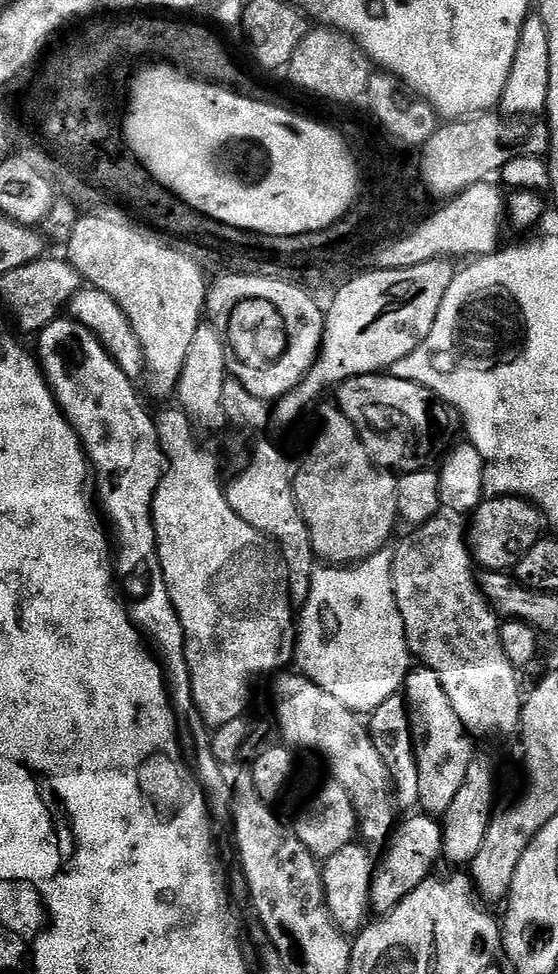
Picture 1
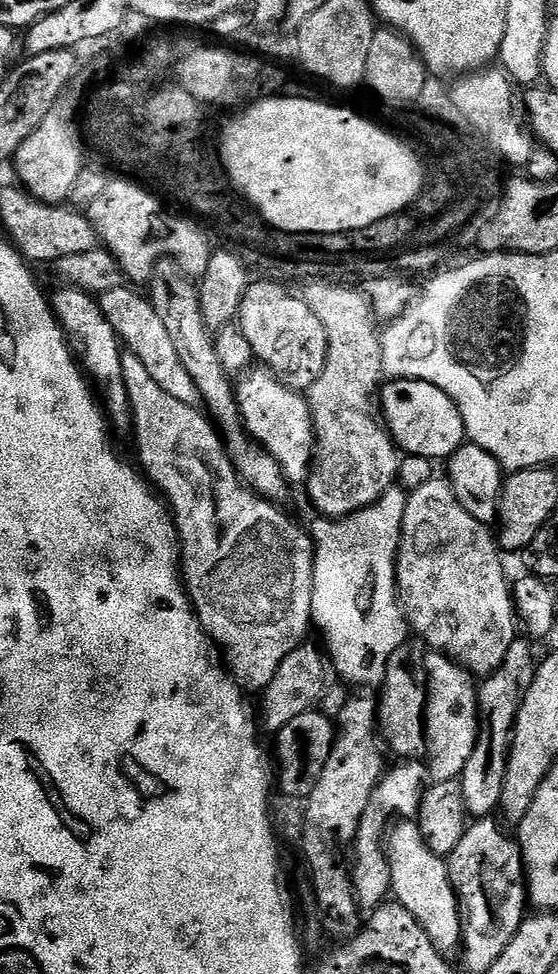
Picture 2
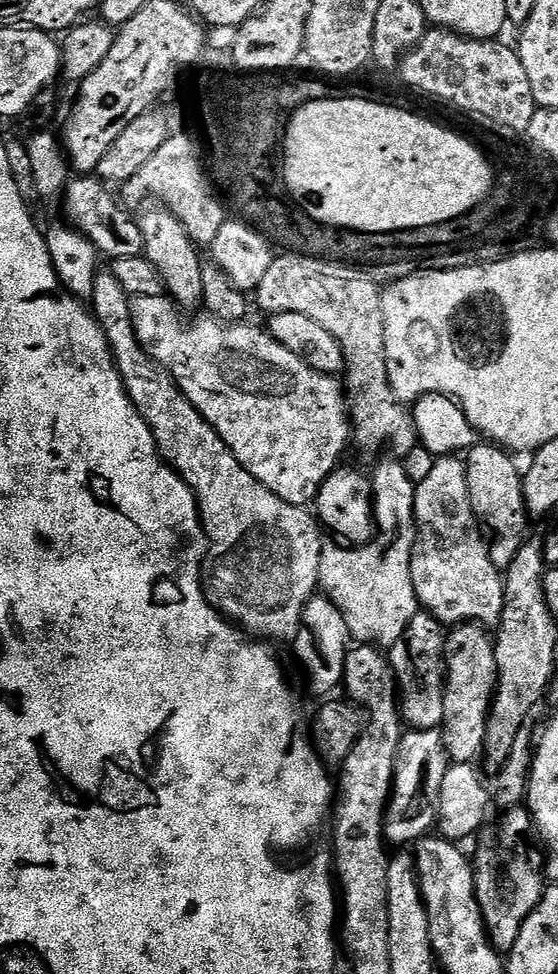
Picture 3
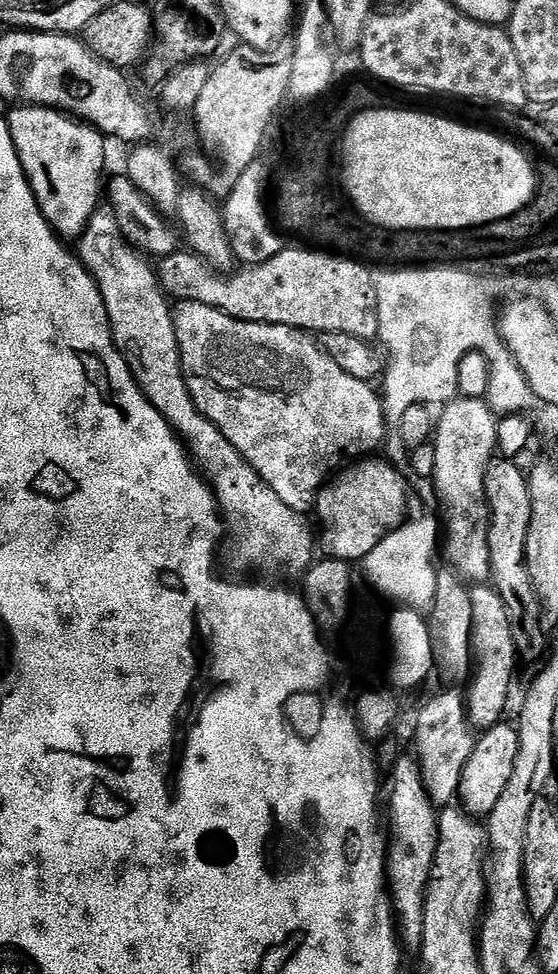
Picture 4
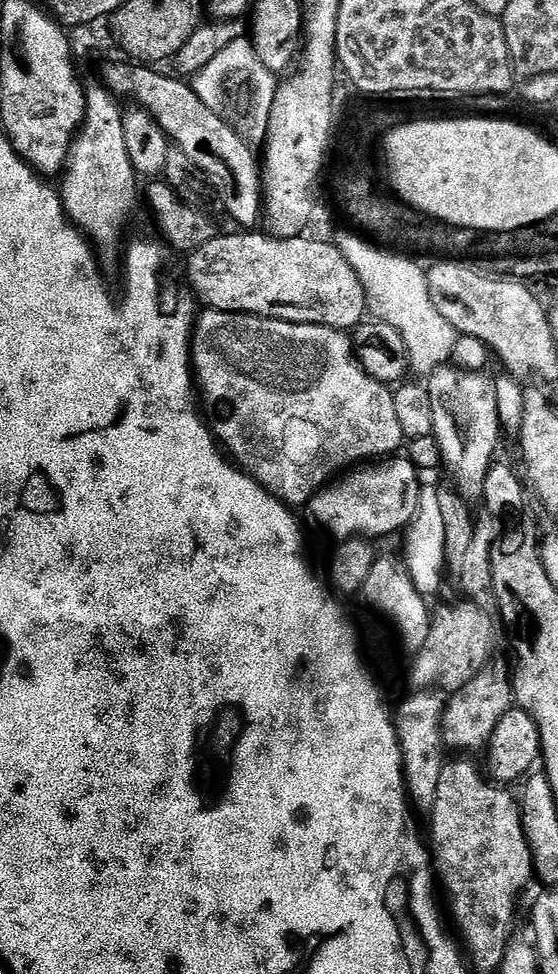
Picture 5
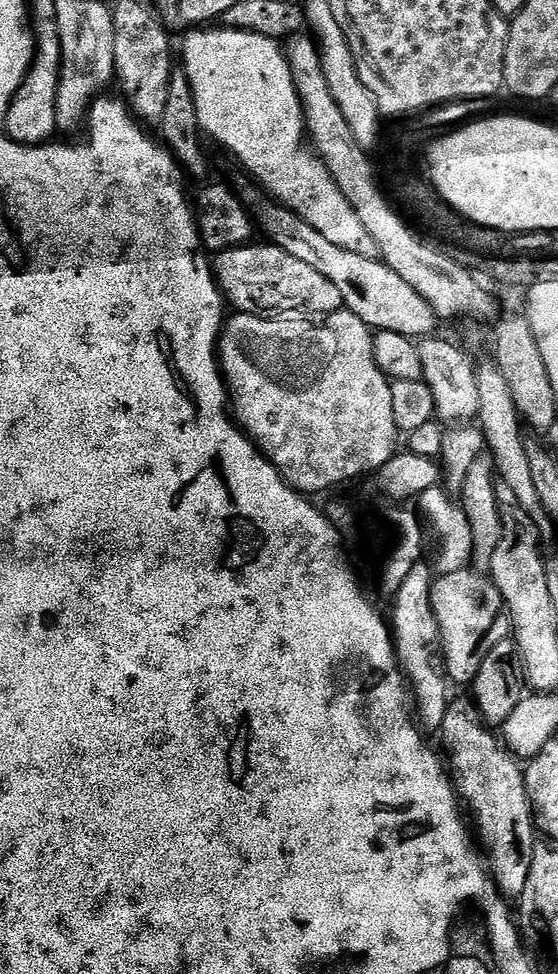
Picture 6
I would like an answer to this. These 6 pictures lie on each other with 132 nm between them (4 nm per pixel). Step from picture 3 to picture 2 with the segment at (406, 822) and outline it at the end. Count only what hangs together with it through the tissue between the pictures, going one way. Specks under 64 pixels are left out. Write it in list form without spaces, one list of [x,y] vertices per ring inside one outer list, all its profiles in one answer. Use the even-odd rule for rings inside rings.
[[[400,762],[395,766],[397,768],[389,767],[385,771],[374,794],[370,794],[370,802],[366,802],[356,837],[350,845],[352,891],[356,894],[356,903],[364,910],[379,908],[389,899],[392,890],[392,871],[388,866],[389,855],[386,851],[388,820],[395,816],[419,817],[420,803],[426,791],[426,768],[423,763]]]

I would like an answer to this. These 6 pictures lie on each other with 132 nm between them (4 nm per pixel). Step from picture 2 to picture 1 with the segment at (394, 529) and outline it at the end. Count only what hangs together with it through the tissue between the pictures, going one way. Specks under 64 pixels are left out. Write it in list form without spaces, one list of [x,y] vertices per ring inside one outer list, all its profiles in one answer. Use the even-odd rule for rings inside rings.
[[[385,550],[365,560],[358,560],[355,564],[317,567],[312,573],[308,600],[298,612],[295,667],[300,675],[322,686],[322,690],[334,694],[334,698],[338,698],[338,702],[352,712],[373,712],[386,698],[397,695],[403,689],[410,671],[406,626],[392,589],[392,558],[393,553]]]

